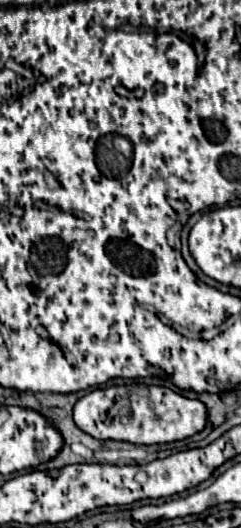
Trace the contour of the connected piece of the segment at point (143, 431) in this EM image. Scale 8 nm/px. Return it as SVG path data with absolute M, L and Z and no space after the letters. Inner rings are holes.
M105 387L81 397L73 407L75 425L95 439L129 443L171 443L195 435L205 427L207 409L199 399L187 399L167 387L149 387L149 395L133 393L133 387ZM125 399L125 401L123 401ZM123 401L123 403L121 403Z

